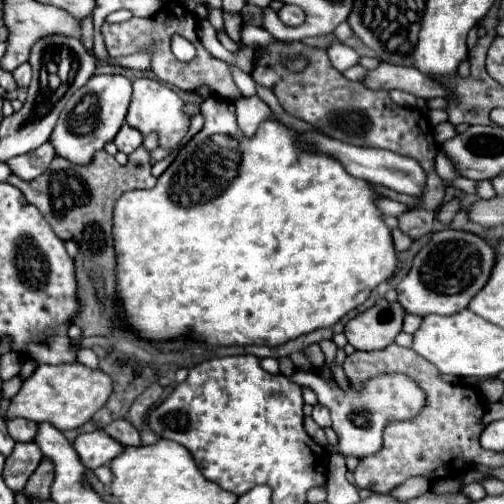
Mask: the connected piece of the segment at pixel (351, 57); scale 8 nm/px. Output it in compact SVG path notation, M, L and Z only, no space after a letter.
M334 40L326 50L331 64L339 72L343 72L343 70L347 70L347 68L351 68L351 66L355 66L358 63L358 54L352 48L339 41Z

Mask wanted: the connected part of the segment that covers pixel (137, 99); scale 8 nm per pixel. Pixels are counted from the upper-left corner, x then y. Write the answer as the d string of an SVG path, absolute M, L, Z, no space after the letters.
M139 78L133 82L133 100L129 104L127 124L139 130L143 136L155 132L159 136L159 148L173 150L181 142L181 138L187 134L189 124L191 124L191 116L183 112L183 106L185 102L165 84L157 80L149 80L149 78Z

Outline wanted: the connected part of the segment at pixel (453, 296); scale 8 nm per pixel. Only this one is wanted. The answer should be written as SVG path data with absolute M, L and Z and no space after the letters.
M451 228L435 232L413 258L409 274L397 284L397 300L409 314L417 314L421 318L427 314L449 316L461 312L467 308L471 298L487 284L495 266L495 258L495 248L475 234L457 232Z

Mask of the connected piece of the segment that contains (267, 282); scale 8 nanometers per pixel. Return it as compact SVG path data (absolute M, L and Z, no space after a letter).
M217 96L207 98L203 104L205 126L195 134L185 148L177 154L173 164L159 176L157 186L151 190L131 190L125 192L113 208L113 238L117 256L117 296L121 296L121 308L129 316L129 330L151 344L163 344L179 336L187 336L195 342L209 346L281 346L293 338L309 334L319 328L329 328L341 320L349 310L363 304L371 290L381 282L389 280L395 264L397 252L393 246L391 230L381 220L381 212L375 208L373 198L377 196L369 182L353 178L345 168L331 156L303 152L295 144L295 134L277 122L265 120L253 138L245 138L235 122L235 104L221 100Z

